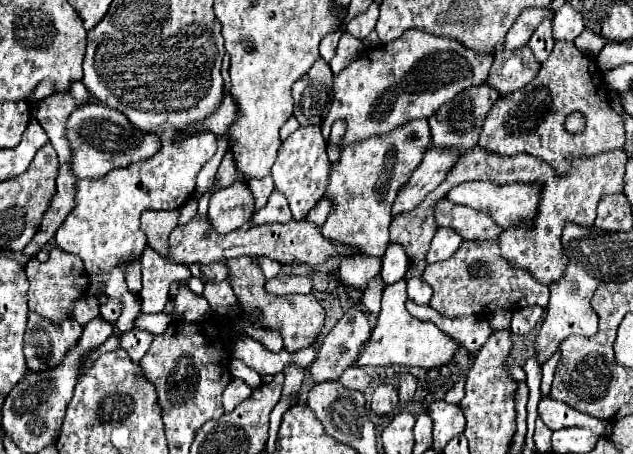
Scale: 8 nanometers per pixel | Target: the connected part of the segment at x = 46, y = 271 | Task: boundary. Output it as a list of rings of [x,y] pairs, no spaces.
[[[57,246],[51,248],[47,262],[39,262],[37,258],[31,258],[25,266],[25,272],[27,272],[29,284],[31,284],[29,286],[29,310],[49,318],[55,324],[69,318],[75,300],[85,296],[85,292],[89,288],[89,276],[83,270],[83,262],[79,262],[79,258],[59,250]]]

